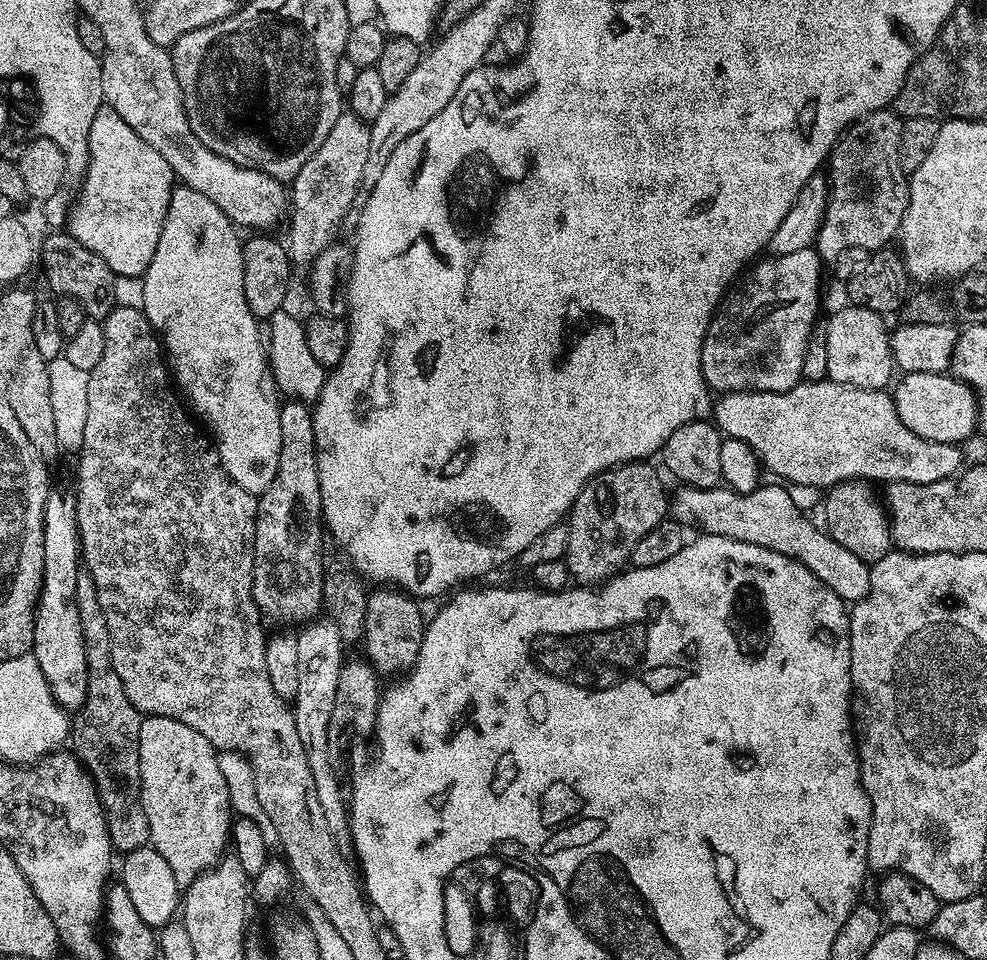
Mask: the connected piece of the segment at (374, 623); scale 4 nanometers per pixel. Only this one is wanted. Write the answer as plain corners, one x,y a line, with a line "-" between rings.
376,586
368,592
366,602
366,618
364,619
364,634
362,645
368,653
366,659
381,677
388,676
391,672
403,673
411,668
418,654
422,650
422,638
426,627
426,616
420,613
417,597
408,595
407,592
395,586

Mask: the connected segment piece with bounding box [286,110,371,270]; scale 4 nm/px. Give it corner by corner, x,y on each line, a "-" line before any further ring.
345,111
334,124
334,130
326,136
326,142
314,150
314,154
302,166
302,170
290,182
290,221
292,225
288,228
288,259
292,261
297,269
307,269
327,248
333,247
336,231
340,223
348,216
352,203
356,200
357,194
361,191
363,174
366,170
366,162
370,155
371,130
365,121
361,120
355,112

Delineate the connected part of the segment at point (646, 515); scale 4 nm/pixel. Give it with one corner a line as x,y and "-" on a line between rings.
652,462
620,464
601,472
580,491
567,521
568,541
564,551
573,581
599,586
611,580
631,561
638,538
650,534
669,515
670,496
664,493
665,477
657,468

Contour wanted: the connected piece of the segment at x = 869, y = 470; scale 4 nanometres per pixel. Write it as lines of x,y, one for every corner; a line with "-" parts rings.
830,379
801,382
785,392
725,392
715,401
714,423
725,437
748,443
767,471
769,468
788,484
814,486
817,490
828,490
844,480
929,484
950,480
962,468
961,449
955,444
918,438
898,418
895,399
887,391
855,388

